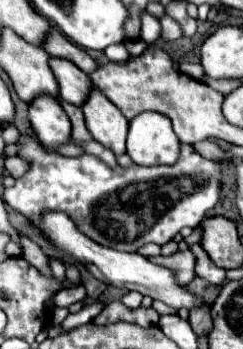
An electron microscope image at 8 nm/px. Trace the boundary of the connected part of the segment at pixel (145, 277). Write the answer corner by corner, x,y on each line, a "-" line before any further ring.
51,212
51,214
43,214
43,222
39,222
39,230
57,246
61,248
63,252
75,256
79,262
83,262
87,266
87,270
101,282
105,284
113,284
117,288
123,288
123,290
135,290
135,292
141,292
143,296
151,296
153,300
161,300
165,302
167,306
173,306
173,308
187,308
187,310
193,310
193,308
199,308
199,306
207,306
207,302
195,294
191,294
183,284
177,282
173,270
169,268
163,268
163,266
157,266
153,262
149,262
147,258
143,258
141,254
133,252
133,254
121,254
119,250
111,250
111,248
105,248
105,246
99,246
97,242
93,242
91,238
87,238
85,234
81,234
75,226
75,222
71,222
71,218
63,212

